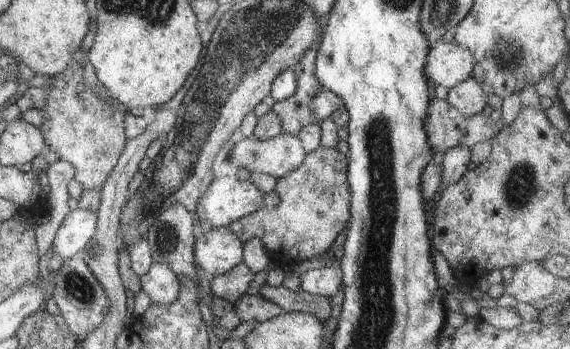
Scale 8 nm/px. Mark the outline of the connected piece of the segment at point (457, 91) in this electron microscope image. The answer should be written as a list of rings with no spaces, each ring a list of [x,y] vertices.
[[[473,77],[452,86],[447,94],[447,100],[462,115],[473,116],[487,111],[487,93]]]

